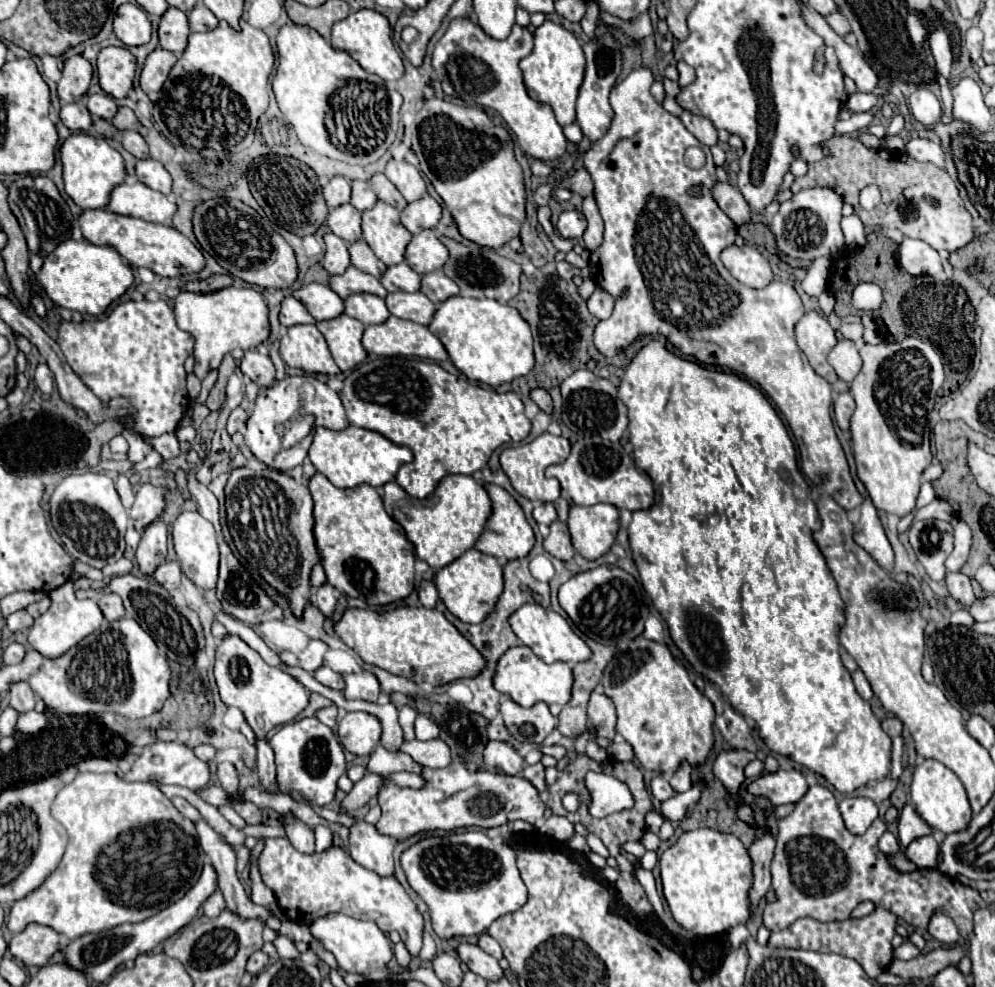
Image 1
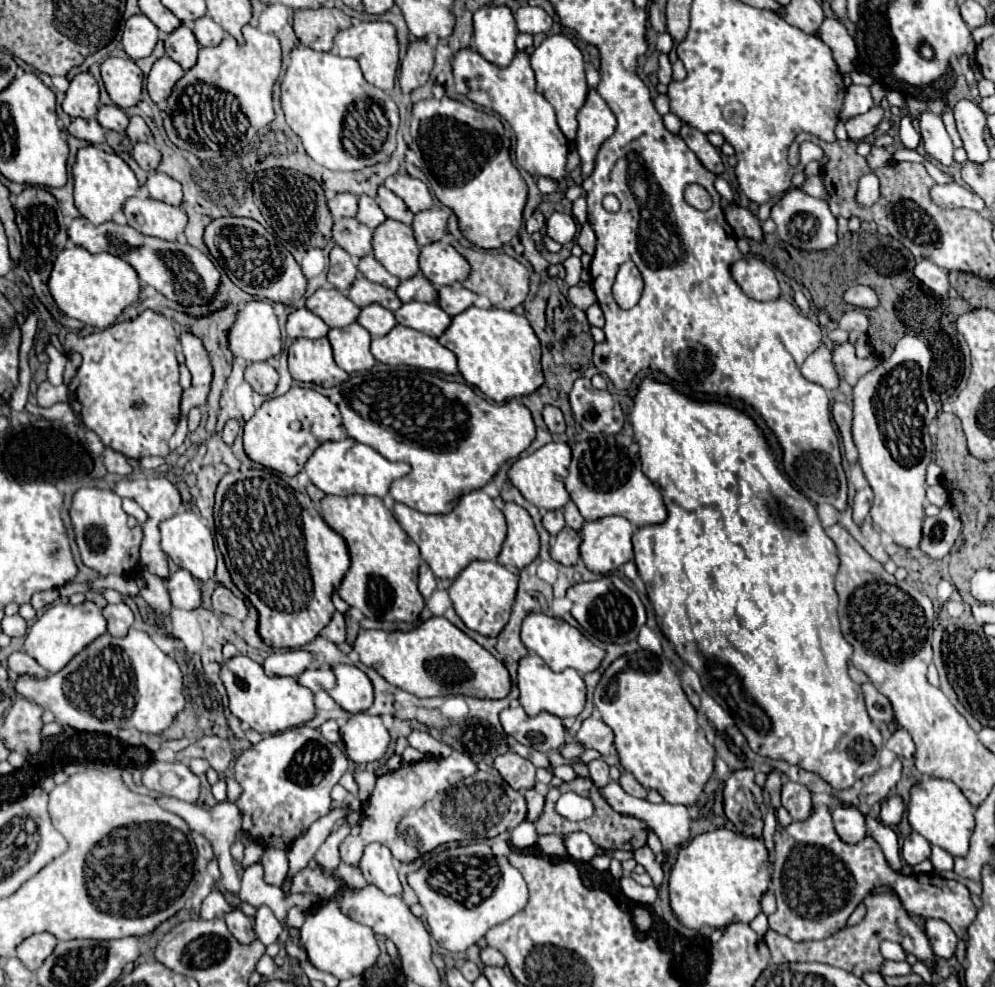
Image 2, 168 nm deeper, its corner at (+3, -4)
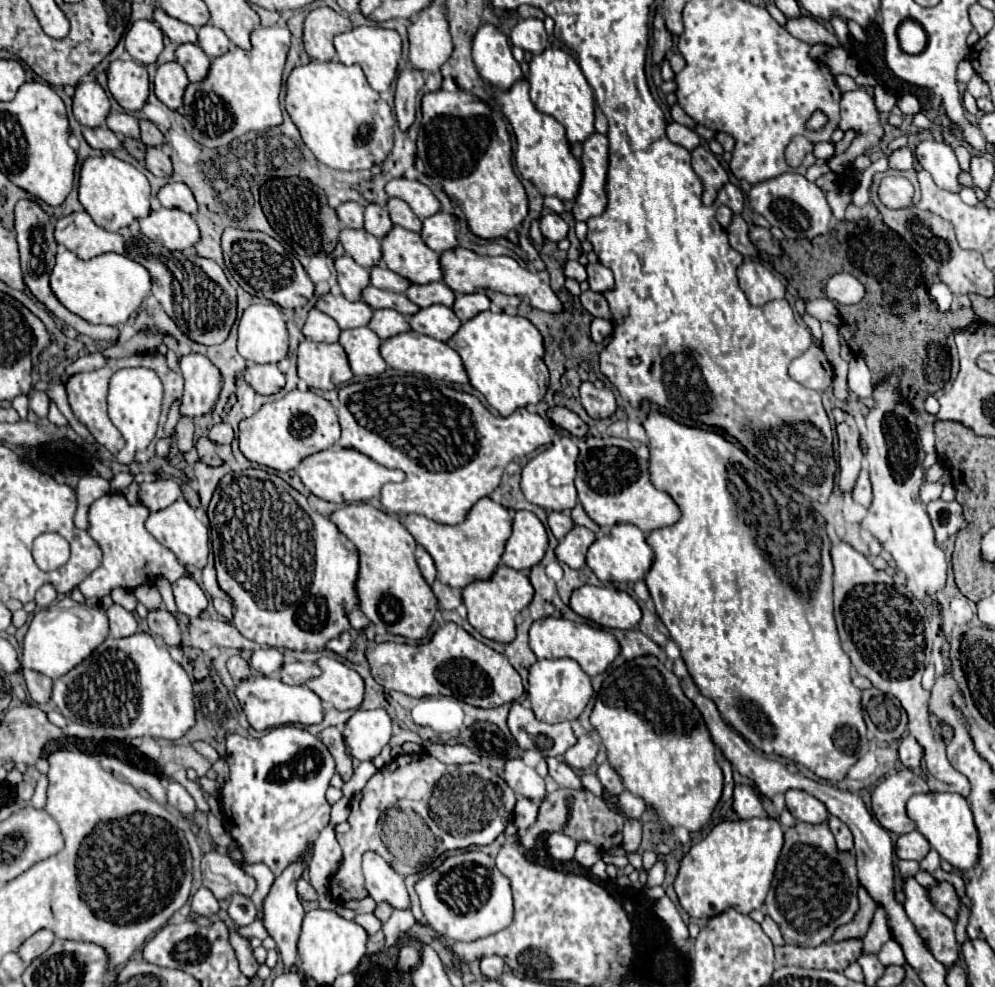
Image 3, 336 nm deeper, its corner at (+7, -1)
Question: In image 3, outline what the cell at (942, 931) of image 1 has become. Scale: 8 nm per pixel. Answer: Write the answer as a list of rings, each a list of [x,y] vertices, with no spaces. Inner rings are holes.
[[[916,879],[906,881],[906,903],[904,911],[908,919],[914,923],[916,933],[924,939],[928,951],[940,961],[946,969],[950,969],[958,959],[958,941],[954,937],[954,921],[950,921],[944,913],[940,913],[930,897],[928,889],[916,883]]]

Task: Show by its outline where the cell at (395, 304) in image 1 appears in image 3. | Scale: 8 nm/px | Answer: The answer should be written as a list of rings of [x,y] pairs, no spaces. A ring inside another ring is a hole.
[[[432,305],[432,307],[420,309],[416,315],[412,315],[410,325],[416,333],[428,335],[438,341],[448,341],[460,329],[462,321],[454,315],[454,311],[450,307]]]

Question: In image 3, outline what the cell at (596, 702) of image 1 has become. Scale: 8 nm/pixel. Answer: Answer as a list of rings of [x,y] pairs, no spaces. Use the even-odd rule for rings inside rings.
[[[586,735],[580,737],[578,743],[564,753],[564,761],[566,765],[572,765],[572,769],[576,771],[584,771],[594,763],[596,753],[598,753],[598,741],[592,735]]]

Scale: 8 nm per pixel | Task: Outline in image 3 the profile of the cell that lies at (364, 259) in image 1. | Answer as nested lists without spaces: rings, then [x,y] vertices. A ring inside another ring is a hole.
[[[376,265],[370,269],[370,281],[378,289],[386,289],[386,291],[394,291],[394,293],[404,293],[408,289],[408,285],[412,285],[408,279],[392,273],[384,265]]]

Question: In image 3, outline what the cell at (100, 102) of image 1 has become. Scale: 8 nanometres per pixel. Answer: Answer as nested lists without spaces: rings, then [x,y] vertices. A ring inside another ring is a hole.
[[[110,113],[106,119],[106,125],[118,133],[118,137],[132,137],[140,139],[140,123],[134,115],[128,113]]]

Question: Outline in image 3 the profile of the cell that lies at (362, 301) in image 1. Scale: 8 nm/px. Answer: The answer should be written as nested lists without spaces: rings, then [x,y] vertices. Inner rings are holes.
[[[378,309],[374,311],[368,327],[384,341],[384,339],[390,339],[394,335],[400,335],[400,333],[406,333],[410,331],[410,325],[408,325],[408,319],[404,315],[400,315],[398,311],[394,309]]]

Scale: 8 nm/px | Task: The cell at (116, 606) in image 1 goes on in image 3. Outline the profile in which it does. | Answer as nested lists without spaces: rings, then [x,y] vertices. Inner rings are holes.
[[[112,605],[108,609],[108,619],[110,619],[110,635],[112,637],[130,637],[132,633],[138,631],[138,623],[132,613],[128,613],[120,605]]]

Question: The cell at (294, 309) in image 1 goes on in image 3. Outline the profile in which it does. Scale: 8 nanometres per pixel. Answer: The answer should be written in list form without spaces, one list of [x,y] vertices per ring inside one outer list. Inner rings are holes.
[[[314,307],[308,313],[308,321],[306,321],[302,333],[306,335],[306,339],[312,339],[312,341],[336,343],[340,333],[342,333],[342,329],[338,327],[338,323],[330,315],[326,315],[326,313],[322,313],[322,311],[318,311]]]

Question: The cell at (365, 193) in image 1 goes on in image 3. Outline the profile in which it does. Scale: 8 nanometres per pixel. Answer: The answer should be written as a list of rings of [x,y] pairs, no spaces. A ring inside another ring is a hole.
[[[374,203],[366,205],[366,211],[364,211],[364,229],[368,233],[372,233],[378,239],[384,239],[390,233],[392,227],[394,227],[394,223],[392,223],[392,219],[390,219],[390,215],[388,215],[388,211],[384,207],[374,205]]]

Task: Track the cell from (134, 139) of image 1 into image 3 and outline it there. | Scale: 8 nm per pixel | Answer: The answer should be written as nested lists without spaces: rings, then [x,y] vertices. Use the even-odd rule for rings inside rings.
[[[150,147],[146,153],[146,167],[156,177],[170,177],[172,175],[172,161],[162,147]]]

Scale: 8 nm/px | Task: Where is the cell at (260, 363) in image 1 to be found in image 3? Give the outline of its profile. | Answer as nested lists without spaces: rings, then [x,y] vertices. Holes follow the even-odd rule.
[[[250,363],[246,369],[246,383],[260,395],[276,395],[286,385],[286,377],[276,365]]]

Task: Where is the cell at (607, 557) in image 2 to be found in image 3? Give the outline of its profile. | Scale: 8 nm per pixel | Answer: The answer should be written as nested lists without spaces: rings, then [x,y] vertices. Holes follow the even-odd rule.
[[[616,525],[610,529],[608,535],[598,537],[596,543],[588,549],[586,563],[596,573],[602,583],[628,583],[634,585],[642,581],[652,567],[654,551],[646,541],[646,533],[640,531],[636,525]]]

